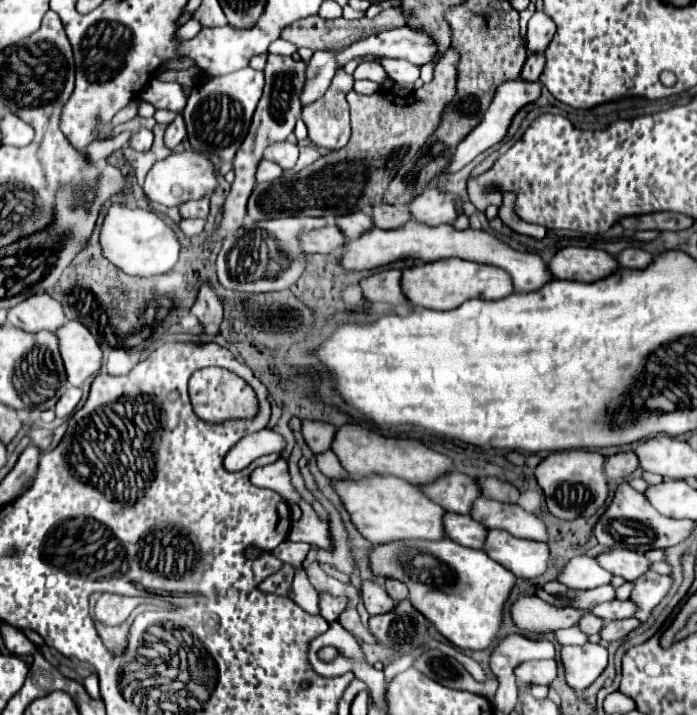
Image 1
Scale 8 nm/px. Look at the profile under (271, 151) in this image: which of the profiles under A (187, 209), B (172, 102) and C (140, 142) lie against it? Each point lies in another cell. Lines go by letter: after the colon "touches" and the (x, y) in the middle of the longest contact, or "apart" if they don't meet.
A: apart
B: apart
C: apart

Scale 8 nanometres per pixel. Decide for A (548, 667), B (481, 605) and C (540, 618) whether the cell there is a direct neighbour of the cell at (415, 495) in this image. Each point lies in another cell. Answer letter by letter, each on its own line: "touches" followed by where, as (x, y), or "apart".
A: apart
B: touches (410, 540)
C: apart

